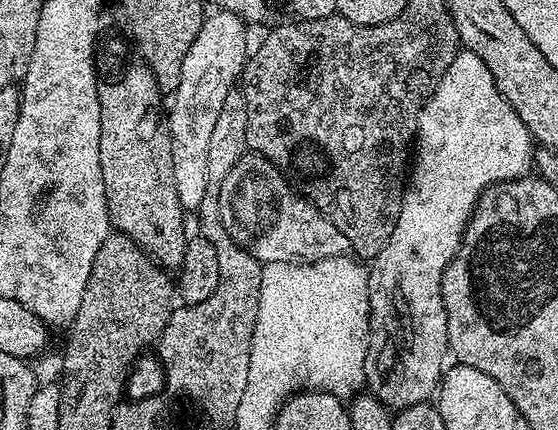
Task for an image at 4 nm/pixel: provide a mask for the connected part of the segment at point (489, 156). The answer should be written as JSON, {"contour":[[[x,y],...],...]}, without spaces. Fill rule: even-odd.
{"contour":[[[459,48],[456,59],[448,63],[448,71],[444,71],[440,83],[434,88],[434,94],[420,111],[412,168],[402,190],[396,227],[392,227],[388,243],[384,243],[382,250],[368,265],[370,338],[364,363],[365,388],[376,399],[380,399],[387,409],[407,409],[421,401],[430,401],[437,394],[448,361],[448,323],[442,298],[446,264],[462,246],[462,233],[486,187],[527,176],[529,169],[526,168],[531,168],[535,152],[536,145],[528,127],[524,127],[520,115],[516,115],[504,95],[500,95],[496,79],[492,79],[492,71],[484,67],[484,59],[480,59],[480,55],[472,55],[472,51]]]}

